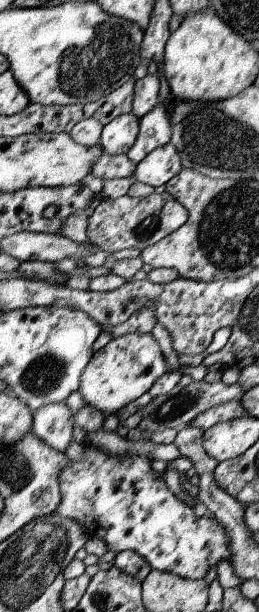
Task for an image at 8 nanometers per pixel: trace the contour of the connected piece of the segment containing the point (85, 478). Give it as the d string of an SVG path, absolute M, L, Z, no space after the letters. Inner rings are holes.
M88 442L84 448L83 460L70 461L58 475L61 501L55 512L60 516L74 519L81 524L89 538L105 541L107 551L117 556L124 551L139 554L152 570L166 571L187 579L203 579L209 568L217 567L220 560L230 563L230 541L222 525L207 515L196 518L193 506L178 500L167 488L165 477L153 470L154 459L149 456L111 456Z

